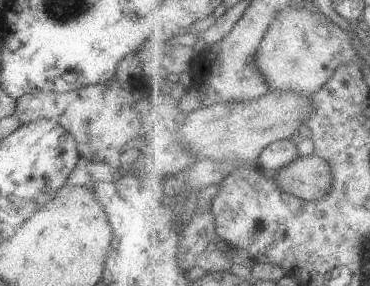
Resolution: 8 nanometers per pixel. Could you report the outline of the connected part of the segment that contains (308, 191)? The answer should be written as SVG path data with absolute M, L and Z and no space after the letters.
M316 153L301 156L274 176L285 191L310 202L329 195L336 182L332 165Z

